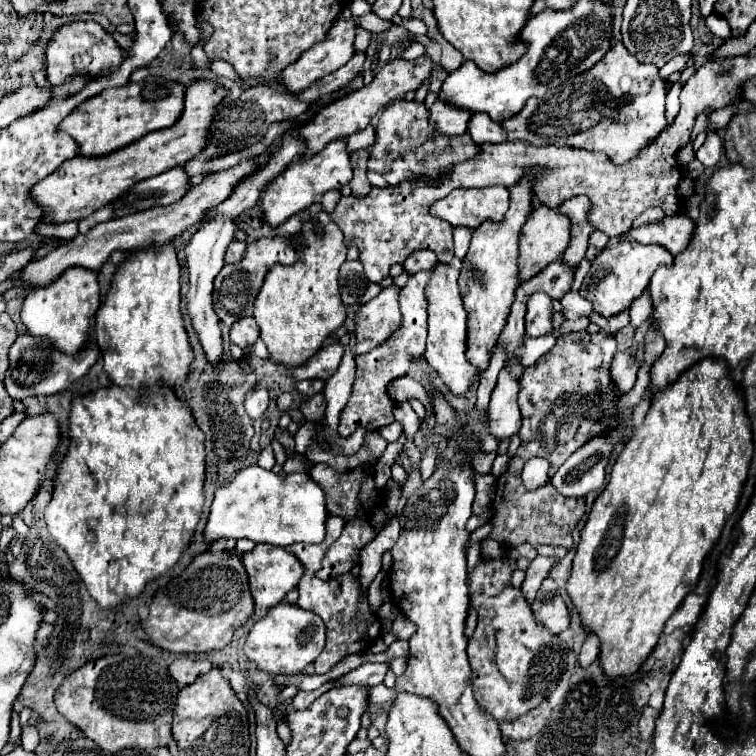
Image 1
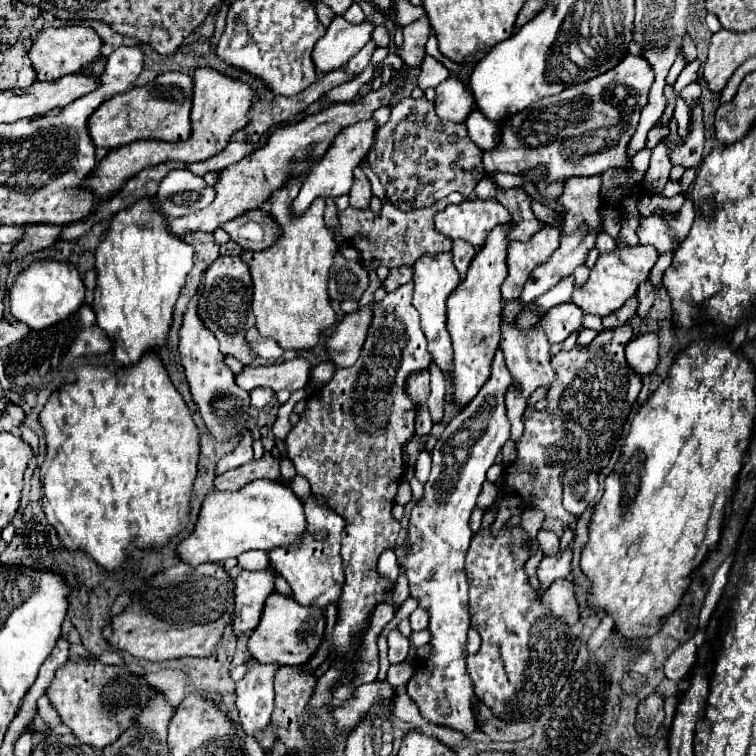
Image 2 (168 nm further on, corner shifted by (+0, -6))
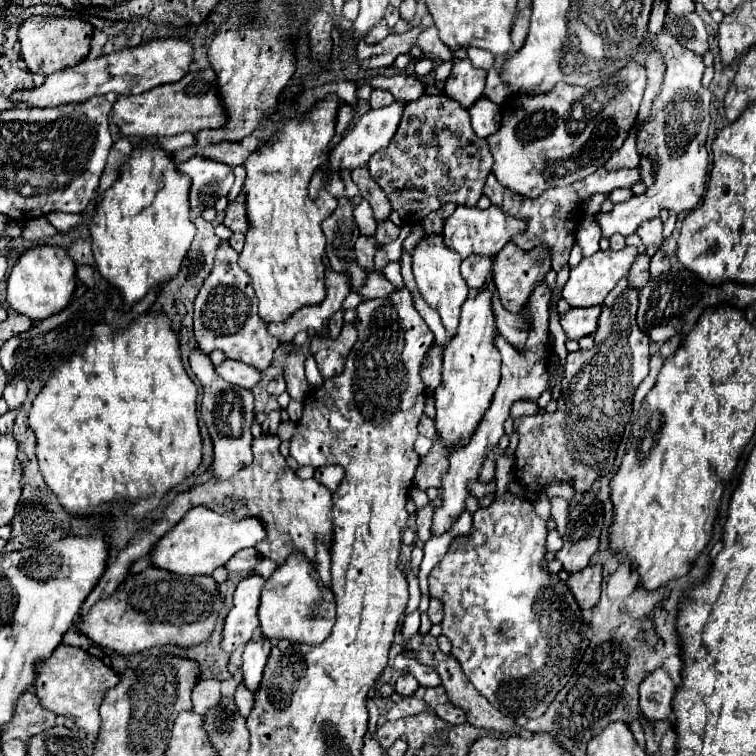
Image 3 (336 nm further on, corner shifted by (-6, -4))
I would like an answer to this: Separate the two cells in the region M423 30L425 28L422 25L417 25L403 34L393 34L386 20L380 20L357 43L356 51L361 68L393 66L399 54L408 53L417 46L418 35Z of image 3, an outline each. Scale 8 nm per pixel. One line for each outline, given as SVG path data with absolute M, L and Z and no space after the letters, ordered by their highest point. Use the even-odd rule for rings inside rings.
M380 20L375 26L372 26L370 30L368 30L367 34L364 35L363 40L365 40L366 44L376 44L380 42L383 38L388 36L390 32L389 26L386 24L386 20Z
M422 25L413 26L408 32L403 34L388 33L376 44L366 44L365 40L360 39L356 46L357 57L361 68L381 68L393 66L399 54L410 52L417 46L417 38L425 30Z

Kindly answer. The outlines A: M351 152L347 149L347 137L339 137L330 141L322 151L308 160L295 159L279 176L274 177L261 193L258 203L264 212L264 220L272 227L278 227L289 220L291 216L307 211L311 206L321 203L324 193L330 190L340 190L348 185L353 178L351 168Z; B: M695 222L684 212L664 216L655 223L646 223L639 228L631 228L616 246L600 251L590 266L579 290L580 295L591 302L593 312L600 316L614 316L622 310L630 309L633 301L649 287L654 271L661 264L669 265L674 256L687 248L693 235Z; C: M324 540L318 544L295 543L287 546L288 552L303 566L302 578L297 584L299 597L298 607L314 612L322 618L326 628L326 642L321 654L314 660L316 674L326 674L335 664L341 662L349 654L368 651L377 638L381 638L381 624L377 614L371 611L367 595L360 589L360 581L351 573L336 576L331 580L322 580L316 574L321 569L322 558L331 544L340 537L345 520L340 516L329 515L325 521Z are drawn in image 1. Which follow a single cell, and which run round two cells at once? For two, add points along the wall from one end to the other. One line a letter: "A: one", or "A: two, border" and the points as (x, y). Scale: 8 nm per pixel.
A: one
B: two, border (623, 241), (634, 240), (645, 244), (657, 244), (665, 247), (674, 255)
C: one

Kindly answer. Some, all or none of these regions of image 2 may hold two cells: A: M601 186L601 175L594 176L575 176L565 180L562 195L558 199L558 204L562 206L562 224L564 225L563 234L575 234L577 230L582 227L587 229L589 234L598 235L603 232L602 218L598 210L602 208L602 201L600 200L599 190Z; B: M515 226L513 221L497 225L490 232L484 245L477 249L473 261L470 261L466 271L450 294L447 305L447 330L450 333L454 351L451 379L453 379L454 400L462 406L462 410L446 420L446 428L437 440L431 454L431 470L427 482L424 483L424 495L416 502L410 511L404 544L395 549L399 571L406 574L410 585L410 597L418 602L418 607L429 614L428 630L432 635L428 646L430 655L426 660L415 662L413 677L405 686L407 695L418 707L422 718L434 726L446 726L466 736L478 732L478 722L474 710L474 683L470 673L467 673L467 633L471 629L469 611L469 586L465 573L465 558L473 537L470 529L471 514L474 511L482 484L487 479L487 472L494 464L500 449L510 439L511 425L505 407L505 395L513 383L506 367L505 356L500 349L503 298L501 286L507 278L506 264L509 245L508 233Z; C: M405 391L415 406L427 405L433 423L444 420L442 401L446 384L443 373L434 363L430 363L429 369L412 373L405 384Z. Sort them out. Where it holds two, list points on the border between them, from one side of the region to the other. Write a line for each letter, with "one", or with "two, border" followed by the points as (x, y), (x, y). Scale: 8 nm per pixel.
A: one
B: two, border (499, 348), (493, 355), (489, 376), (472, 399), (462, 406)
C: two, border (429, 369), (430, 387), (424, 402), (425, 404)

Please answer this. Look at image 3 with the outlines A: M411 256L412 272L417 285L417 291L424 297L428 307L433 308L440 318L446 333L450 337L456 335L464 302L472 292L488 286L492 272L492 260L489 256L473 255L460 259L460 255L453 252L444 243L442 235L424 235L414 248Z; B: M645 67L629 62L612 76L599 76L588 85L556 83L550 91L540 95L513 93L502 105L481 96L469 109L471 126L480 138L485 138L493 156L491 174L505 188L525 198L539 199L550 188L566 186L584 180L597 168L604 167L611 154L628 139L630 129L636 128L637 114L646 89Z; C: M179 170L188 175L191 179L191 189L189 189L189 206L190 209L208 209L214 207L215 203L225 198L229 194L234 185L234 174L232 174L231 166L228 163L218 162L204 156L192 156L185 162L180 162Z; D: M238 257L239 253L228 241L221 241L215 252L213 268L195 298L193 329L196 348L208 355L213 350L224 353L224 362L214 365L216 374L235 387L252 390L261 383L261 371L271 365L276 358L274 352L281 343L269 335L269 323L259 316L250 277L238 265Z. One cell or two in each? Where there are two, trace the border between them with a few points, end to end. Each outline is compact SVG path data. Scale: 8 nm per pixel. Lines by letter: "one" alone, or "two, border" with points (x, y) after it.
A: two, border (463, 260), (460, 263), (461, 276), (472, 291)
B: two, border (501, 105), (498, 126), (485, 138)
C: one
D: two, border (225, 359), (236, 359), (256, 367), (260, 371)

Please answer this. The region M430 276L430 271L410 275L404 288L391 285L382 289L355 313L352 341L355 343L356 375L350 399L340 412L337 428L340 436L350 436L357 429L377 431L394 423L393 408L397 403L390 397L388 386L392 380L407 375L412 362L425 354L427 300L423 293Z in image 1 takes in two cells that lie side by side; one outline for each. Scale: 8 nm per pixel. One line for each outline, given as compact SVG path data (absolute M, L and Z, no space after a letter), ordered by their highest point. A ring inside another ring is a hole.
M422 271L417 274L410 275L404 288L401 288L398 294L398 302L401 312L401 321L399 321L399 327L391 333L390 337L382 341L382 344L373 348L372 351L366 354L355 356L356 363L356 375L354 377L354 383L352 386L352 392L350 393L350 399L348 403L340 412L340 419L338 424L338 434L342 437L350 436L357 429L366 429L366 431L377 431L383 426L388 426L395 421L393 416L393 408L396 407L396 401L392 400L388 393L388 386L392 380L401 378L401 376L407 375L412 362L423 358L425 354L426 342L427 342L427 300L425 295L425 285L430 280L431 272Z
M388 286L368 303L360 305L354 315L356 327L352 333L355 356L372 351L399 327L401 312L398 294L400 290L397 286Z

